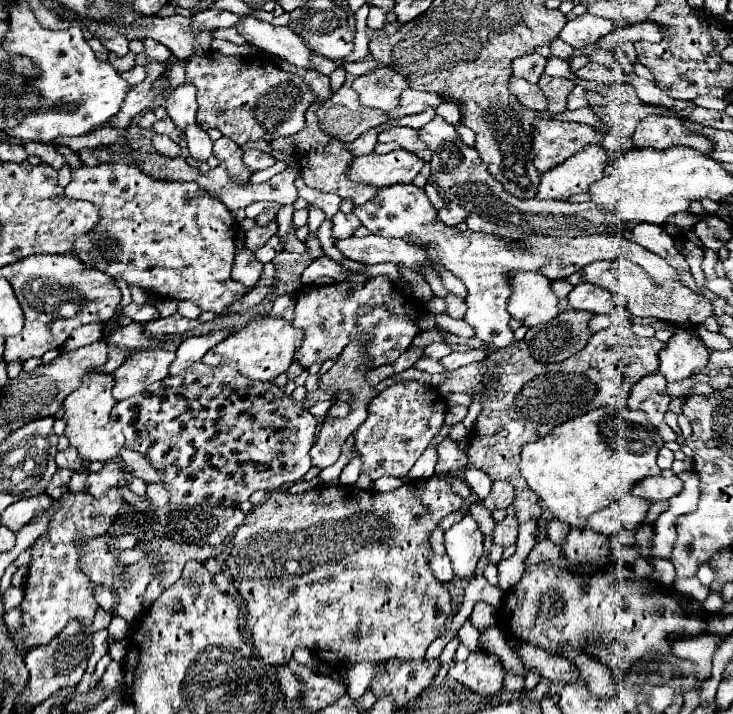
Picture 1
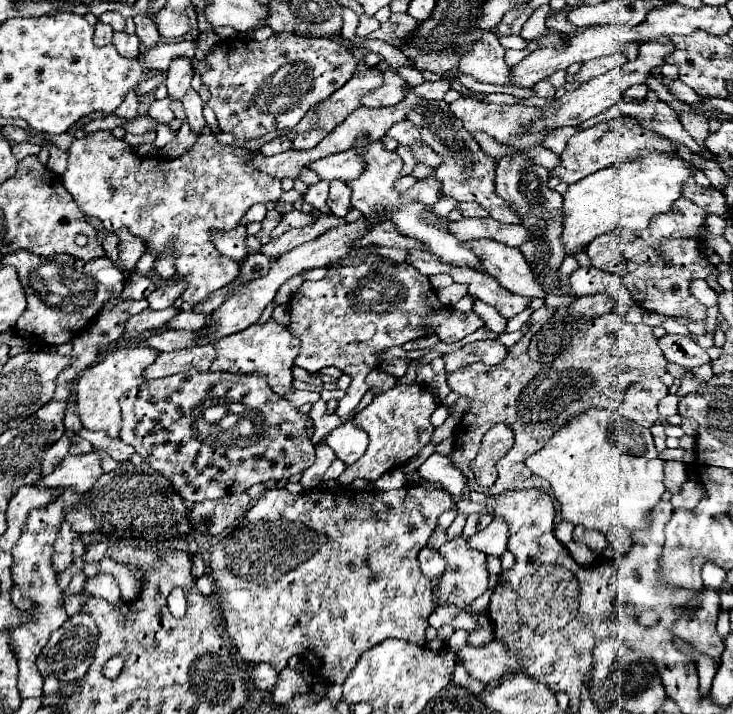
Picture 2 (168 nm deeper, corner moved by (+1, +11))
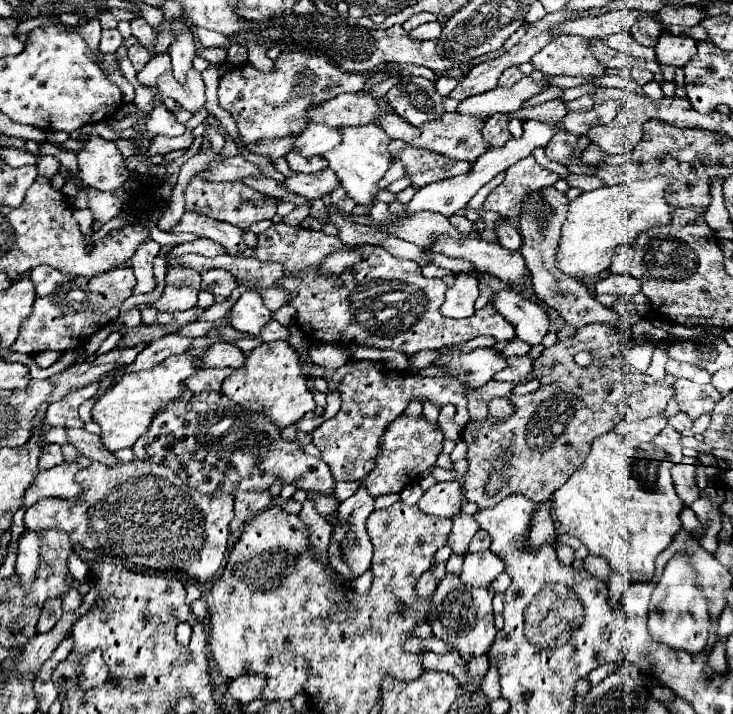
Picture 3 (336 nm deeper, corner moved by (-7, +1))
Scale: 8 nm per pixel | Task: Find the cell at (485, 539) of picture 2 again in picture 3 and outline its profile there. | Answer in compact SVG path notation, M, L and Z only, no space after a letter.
M485 550L465 556L459 578L467 586L483 588L489 586L503 570L505 570L505 562L499 556L495 556L491 550Z

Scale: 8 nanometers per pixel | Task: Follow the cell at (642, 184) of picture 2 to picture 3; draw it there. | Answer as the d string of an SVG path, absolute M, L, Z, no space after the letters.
M655 176L651 180L639 180L639 182L629 182L629 184L619 184L619 186L603 186L599 190L591 190L591 192L581 192L579 198L575 198L569 204L569 212L567 218L561 226L561 238L557 244L557 252L555 252L555 266L571 276L571 278L585 278L585 276L599 276L603 270L609 268L611 264L611 254L617 246L623 244L631 244L635 246L639 232L653 228L653 226L665 226L671 220L671 212L673 208L667 204L665 200L665 190L667 190L667 178L663 176Z

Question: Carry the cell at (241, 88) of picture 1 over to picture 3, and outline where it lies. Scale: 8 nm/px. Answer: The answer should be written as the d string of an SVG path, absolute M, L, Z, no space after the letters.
M281 52L275 62L275 72L263 74L251 64L231 68L219 80L219 104L235 118L243 142L257 142L259 138L285 138L297 134L311 106L331 100L339 94L361 92L365 86L363 74L351 74L339 70L325 54L303 52Z

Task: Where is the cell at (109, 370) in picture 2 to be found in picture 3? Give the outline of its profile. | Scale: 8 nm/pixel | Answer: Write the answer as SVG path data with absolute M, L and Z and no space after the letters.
M185 352L171 356L149 370L123 374L105 394L97 398L93 408L93 420L103 428L101 442L105 444L105 448L111 452L131 448L149 430L151 418L155 414L167 410L169 404L179 402L189 392L185 380L197 370L201 370L201 362L195 360L193 354Z

